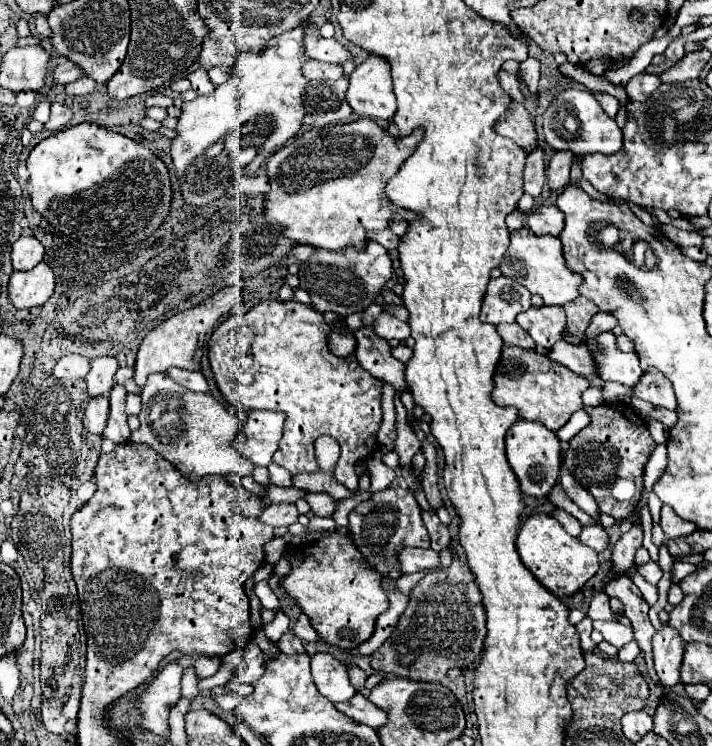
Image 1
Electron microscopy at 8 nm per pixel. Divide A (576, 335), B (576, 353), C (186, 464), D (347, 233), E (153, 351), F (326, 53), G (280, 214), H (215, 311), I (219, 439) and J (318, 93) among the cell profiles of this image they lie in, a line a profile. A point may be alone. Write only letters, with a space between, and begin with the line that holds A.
A
B
C I
D G
E H
F
J

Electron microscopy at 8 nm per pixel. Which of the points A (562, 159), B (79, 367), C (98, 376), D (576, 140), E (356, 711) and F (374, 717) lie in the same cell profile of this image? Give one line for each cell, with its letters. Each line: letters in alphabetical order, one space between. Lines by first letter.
A
B
C
D
E F

